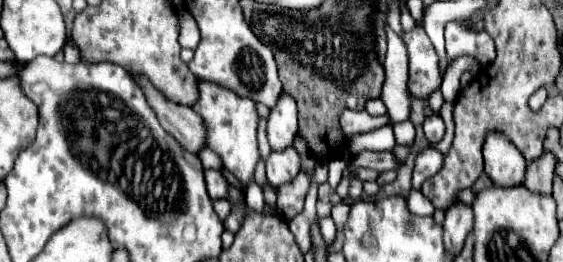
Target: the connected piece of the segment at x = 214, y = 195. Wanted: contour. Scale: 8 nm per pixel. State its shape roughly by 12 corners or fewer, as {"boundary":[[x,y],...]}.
{"boundary":[[204,171],[212,201],[228,199],[228,181],[220,171]]}

